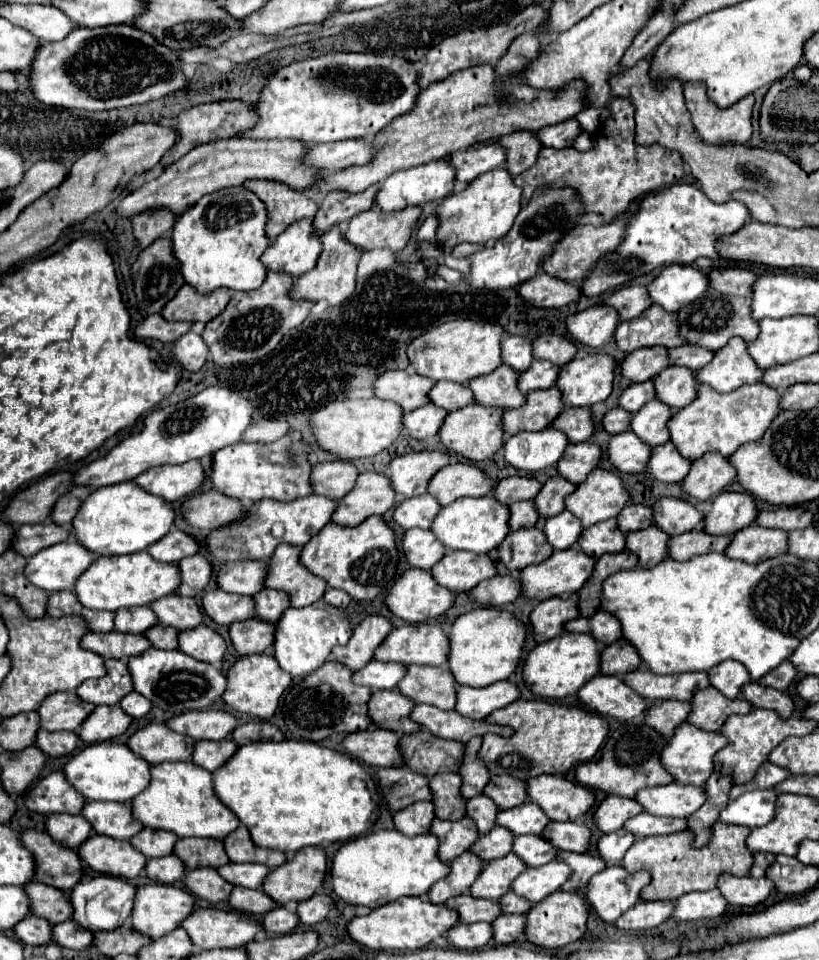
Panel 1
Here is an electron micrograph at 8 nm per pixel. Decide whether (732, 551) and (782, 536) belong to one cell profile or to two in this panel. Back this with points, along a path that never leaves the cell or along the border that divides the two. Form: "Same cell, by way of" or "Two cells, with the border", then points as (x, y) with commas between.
Same cell, by way of (762, 532)

